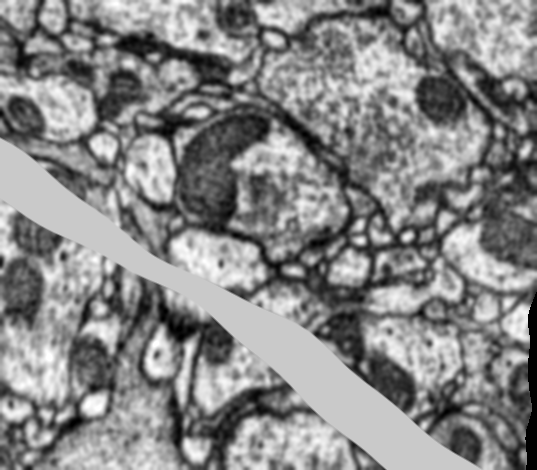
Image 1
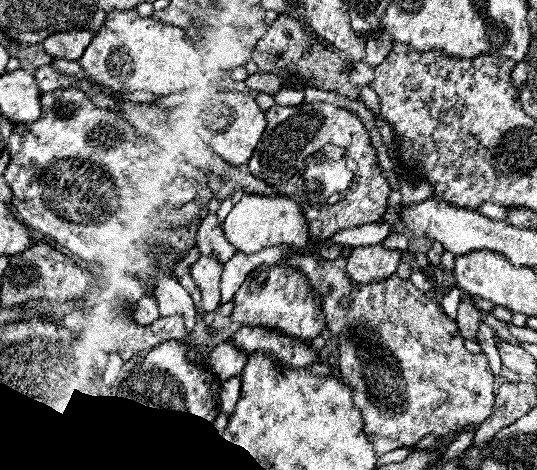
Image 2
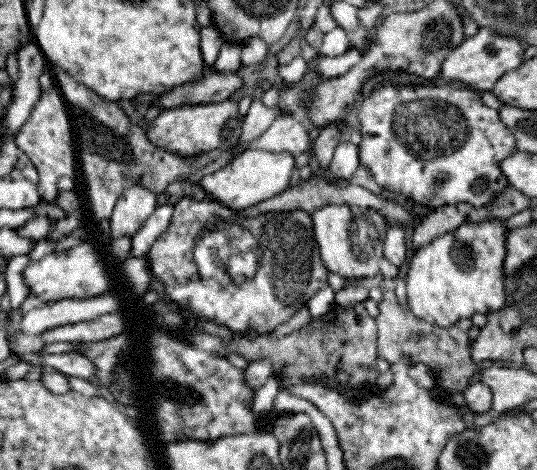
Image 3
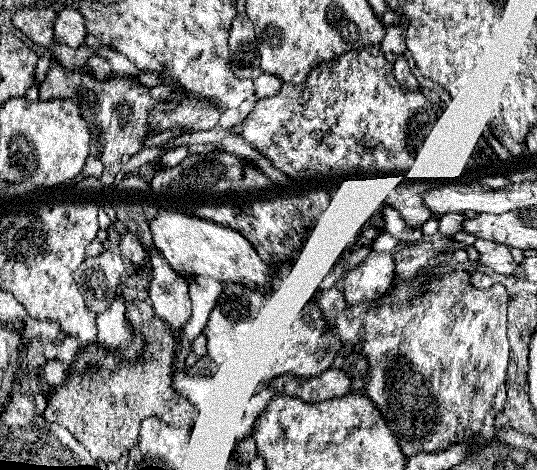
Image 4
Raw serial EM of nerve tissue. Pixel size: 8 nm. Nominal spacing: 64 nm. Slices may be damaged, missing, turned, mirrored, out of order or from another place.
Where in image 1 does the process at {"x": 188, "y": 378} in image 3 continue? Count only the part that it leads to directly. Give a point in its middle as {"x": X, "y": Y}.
{"x": 399, "y": 125}

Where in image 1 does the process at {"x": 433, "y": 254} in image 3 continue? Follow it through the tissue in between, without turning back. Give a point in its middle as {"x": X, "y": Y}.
{"x": 50, "y": 110}

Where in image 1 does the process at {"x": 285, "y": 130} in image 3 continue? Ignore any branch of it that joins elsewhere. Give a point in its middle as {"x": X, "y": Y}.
{"x": 130, "y": 286}

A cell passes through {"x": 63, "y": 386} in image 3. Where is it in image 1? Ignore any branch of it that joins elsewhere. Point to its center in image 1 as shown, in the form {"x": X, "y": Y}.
{"x": 515, "y": 88}

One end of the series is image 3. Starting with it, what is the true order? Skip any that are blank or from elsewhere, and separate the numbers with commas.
3, 2, 4, 1

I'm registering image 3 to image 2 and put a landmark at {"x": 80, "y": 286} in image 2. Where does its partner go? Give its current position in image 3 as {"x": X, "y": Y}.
{"x": 388, "y": 45}

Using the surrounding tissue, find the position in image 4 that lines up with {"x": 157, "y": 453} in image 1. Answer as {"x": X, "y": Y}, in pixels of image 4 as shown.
{"x": 159, "y": 387}

